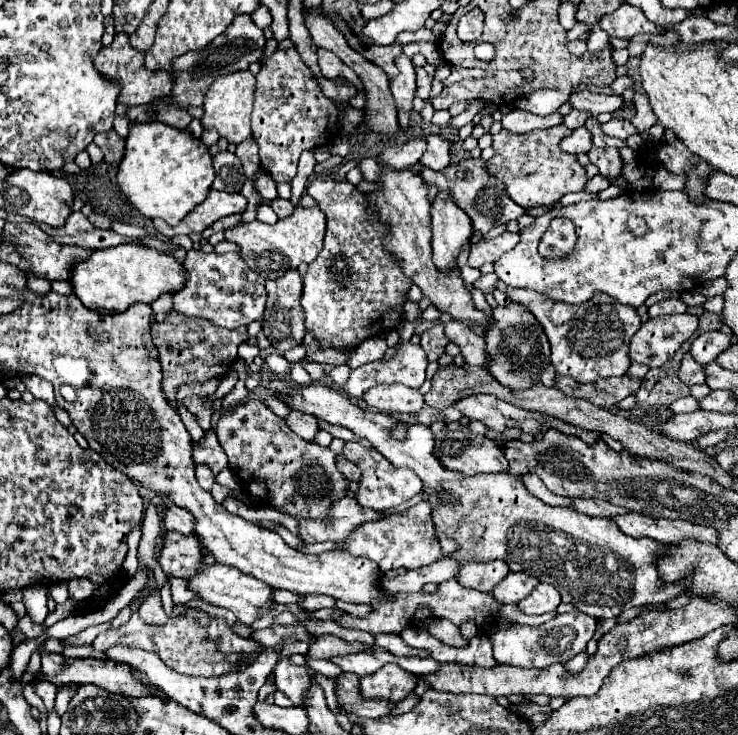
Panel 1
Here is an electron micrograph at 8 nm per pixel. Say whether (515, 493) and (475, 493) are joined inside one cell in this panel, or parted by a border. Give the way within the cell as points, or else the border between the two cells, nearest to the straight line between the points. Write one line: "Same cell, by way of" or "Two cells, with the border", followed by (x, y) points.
Same cell, by way of (496, 487)

